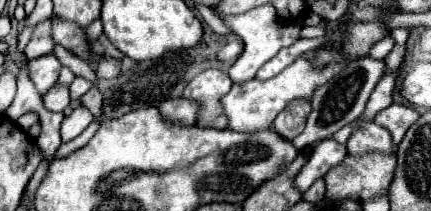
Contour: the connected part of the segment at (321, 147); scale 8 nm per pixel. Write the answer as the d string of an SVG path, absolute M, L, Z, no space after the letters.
M334 138L320 140L314 146L314 150L312 150L308 162L304 164L304 168L300 170L300 174L296 176L296 188L300 192L308 190L318 178L324 178L326 172L340 164L346 154L346 146L336 142Z

